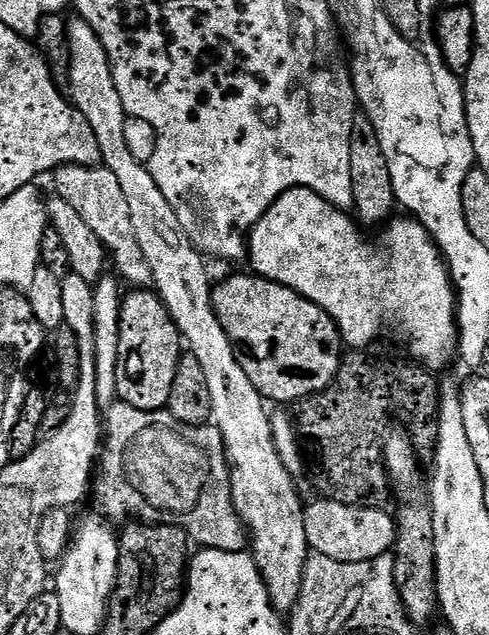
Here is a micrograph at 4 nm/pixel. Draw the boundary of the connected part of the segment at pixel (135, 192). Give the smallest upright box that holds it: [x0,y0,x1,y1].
[67,17,309,612]

